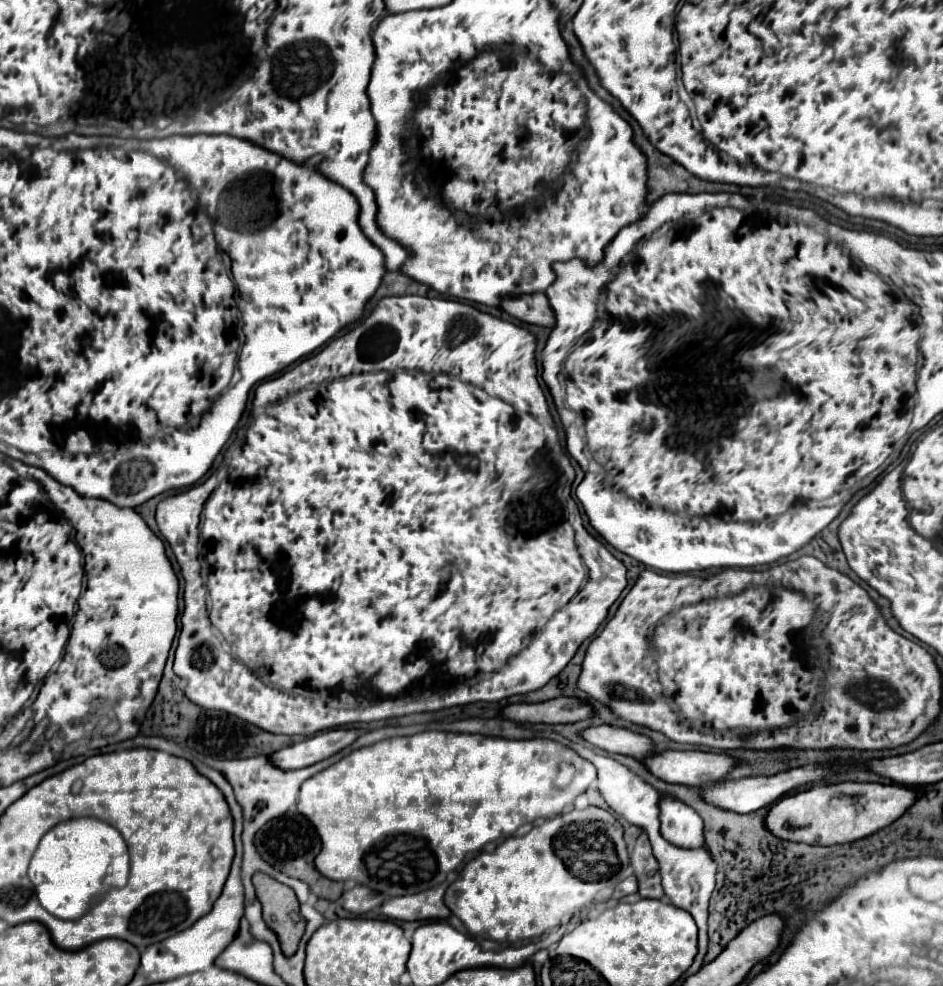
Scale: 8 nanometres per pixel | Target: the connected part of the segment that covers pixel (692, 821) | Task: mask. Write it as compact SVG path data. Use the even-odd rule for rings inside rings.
M660 795L660 833L678 847L702 847L702 819L676 799L674 795Z

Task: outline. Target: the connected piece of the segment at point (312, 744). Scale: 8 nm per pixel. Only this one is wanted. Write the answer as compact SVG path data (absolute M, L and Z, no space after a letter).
M330 729L322 731L314 737L308 737L302 743L294 743L290 747L284 747L272 755L272 761L280 769L298 769L314 765L322 759L332 757L334 753L342 751L344 747L352 745L366 729Z

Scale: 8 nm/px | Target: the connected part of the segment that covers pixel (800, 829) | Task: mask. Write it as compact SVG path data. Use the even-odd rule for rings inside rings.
M836 783L814 785L790 797L782 797L766 815L766 827L780 839L808 845L842 845L868 837L896 821L912 803L920 789L882 783Z

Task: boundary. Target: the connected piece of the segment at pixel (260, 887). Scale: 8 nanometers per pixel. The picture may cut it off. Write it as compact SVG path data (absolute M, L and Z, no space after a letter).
M256 873L252 877L252 883L256 887L258 901L262 903L264 921L270 929L278 933L284 955L294 955L306 927L304 917L300 915L300 903L296 899L296 893L288 885L264 873Z

